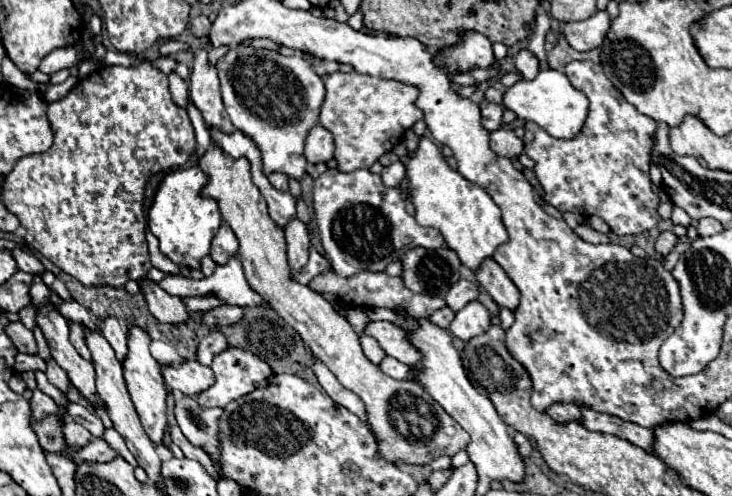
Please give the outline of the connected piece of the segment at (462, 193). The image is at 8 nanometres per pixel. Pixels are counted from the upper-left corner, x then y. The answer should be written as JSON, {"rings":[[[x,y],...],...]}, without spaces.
{"rings":[[[419,137],[419,145],[409,155],[405,169],[411,201],[417,209],[417,223],[439,229],[443,233],[445,245],[457,251],[461,263],[471,271],[475,271],[483,259],[491,257],[497,245],[509,239],[501,221],[501,211],[487,195],[487,191],[467,181],[459,171],[451,169],[439,147],[429,137]]]}

